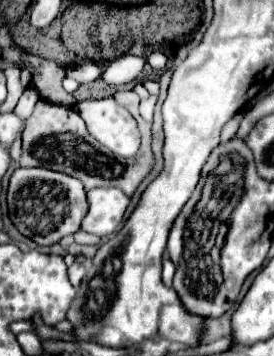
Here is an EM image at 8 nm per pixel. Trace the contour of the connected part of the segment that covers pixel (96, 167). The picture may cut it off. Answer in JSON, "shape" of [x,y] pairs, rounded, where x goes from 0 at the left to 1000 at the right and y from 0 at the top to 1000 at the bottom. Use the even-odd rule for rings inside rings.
{"shape":[[[139,284],[117,323],[95,334],[95,362],[80,374],[80,447],[73,469],[168,469],[219,486],[248,486],[263,497],[292,497],[307,508],[314,531],[343,525],[431,525],[467,553],[489,548],[504,520],[526,508],[526,497],[555,480],[562,430],[555,430],[555,368],[547,346],[511,334],[511,374],[518,374],[518,407],[496,441],[445,447],[409,441],[380,407],[365,407],[328,374],[314,368],[307,340],[263,301],[197,295],[175,284]]]}

